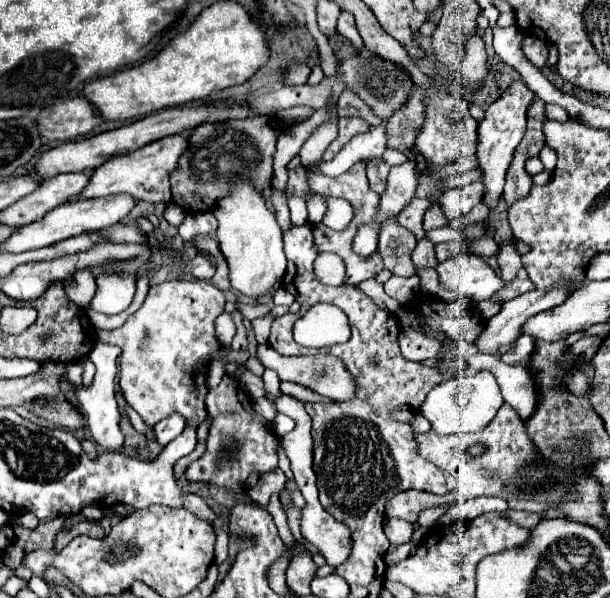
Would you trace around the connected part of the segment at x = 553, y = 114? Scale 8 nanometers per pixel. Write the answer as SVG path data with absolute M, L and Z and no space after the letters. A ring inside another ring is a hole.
M545 104L545 114L547 114L549 120L557 120L557 122L561 122L561 120L567 122L569 120L569 114L557 104Z

